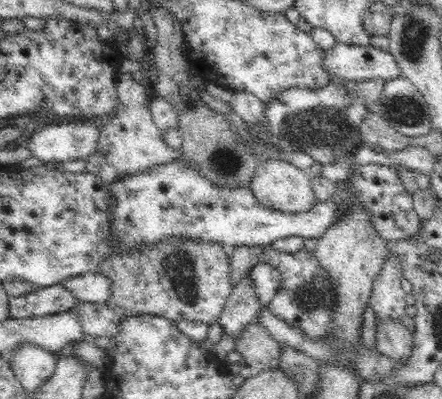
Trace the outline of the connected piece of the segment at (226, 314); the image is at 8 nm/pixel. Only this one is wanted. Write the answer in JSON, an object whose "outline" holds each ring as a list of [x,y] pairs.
{"outline":[[[247,273],[241,283],[233,287],[224,307],[219,315],[219,324],[223,333],[233,340],[240,337],[240,333],[254,323],[255,315],[259,312],[262,304],[257,300],[254,291],[248,284]]]}

